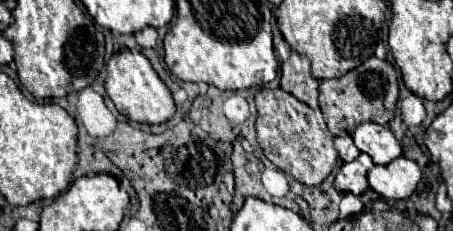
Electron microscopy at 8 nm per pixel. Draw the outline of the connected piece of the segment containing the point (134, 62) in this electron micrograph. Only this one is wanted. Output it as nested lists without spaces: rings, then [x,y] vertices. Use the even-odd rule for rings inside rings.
[[[123,49],[109,59],[105,89],[111,101],[115,103],[117,111],[125,115],[129,121],[151,125],[151,123],[165,123],[175,115],[175,103],[169,87],[159,79],[149,59],[141,51]]]

